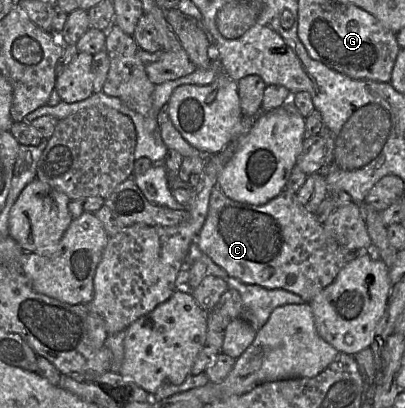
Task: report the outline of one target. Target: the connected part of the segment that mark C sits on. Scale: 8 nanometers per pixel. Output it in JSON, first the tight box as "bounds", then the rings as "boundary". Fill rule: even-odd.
{"bounds":[197,185,359,303],"boundary":[[[218,185],[215,186],[211,192],[208,215],[198,235],[197,247],[202,253],[207,255],[216,265],[225,270],[229,276],[235,277],[246,284],[260,285],[267,289],[284,289],[293,292],[301,296],[303,300],[307,303],[311,303],[311,301],[325,287],[330,285],[338,275],[339,271],[346,264],[354,260],[359,253],[357,251],[347,250],[346,248],[340,246],[337,241],[325,230],[324,224],[320,223],[316,219],[315,214],[306,210],[304,206],[298,201],[297,193],[293,193],[288,191],[287,189],[284,189],[278,196],[271,199],[266,204],[250,205],[230,199],[223,193],[223,191]]]}

